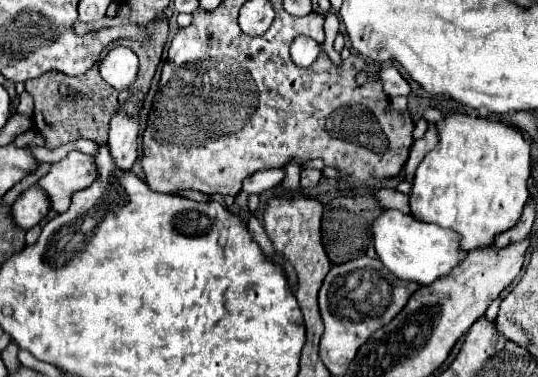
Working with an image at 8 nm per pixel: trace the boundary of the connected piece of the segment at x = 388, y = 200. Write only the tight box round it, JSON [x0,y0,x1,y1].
[375,189,411,215]

